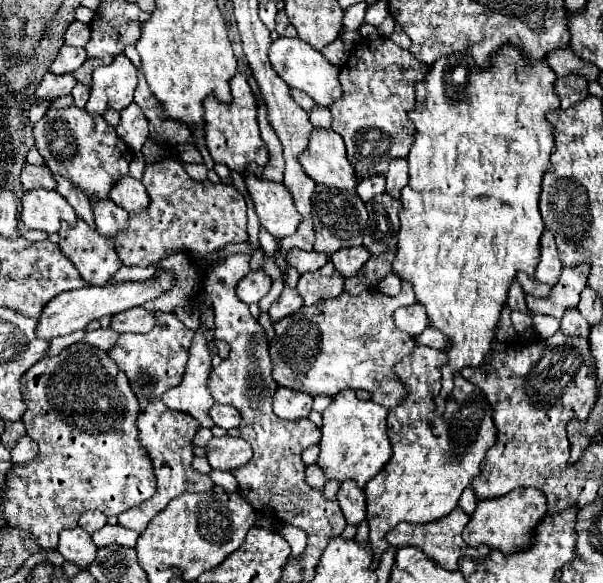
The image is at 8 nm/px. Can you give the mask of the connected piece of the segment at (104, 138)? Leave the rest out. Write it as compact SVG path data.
M76 105L66 109L50 109L38 123L34 123L36 149L44 157L52 173L68 177L88 197L96 195L106 199L114 183L128 173L128 163L134 153L118 139L114 127L110 127L102 115L90 115Z

